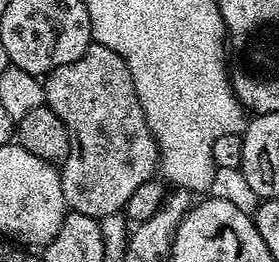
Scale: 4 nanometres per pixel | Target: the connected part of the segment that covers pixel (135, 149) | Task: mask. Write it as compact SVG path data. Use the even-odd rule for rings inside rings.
M94 41L89 44L83 57L71 61L71 65L63 65L52 71L44 84L45 106L59 116L63 125L67 125L67 133L73 143L65 162L59 167L66 208L87 213L87 217L99 220L124 212L131 193L135 193L143 181L154 178L159 171L157 139L147 125L143 105L139 105L135 81L131 81L131 69L127 69L127 61L123 61L115 49L107 49Z

